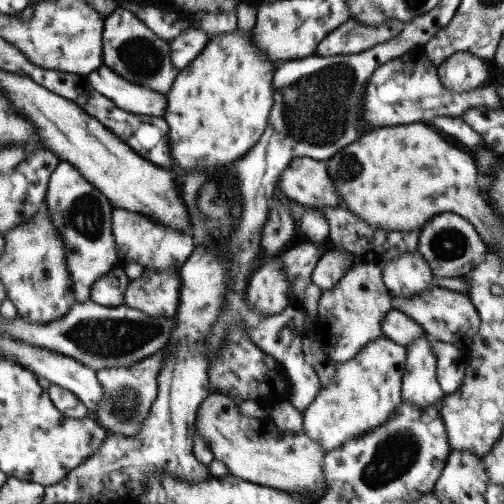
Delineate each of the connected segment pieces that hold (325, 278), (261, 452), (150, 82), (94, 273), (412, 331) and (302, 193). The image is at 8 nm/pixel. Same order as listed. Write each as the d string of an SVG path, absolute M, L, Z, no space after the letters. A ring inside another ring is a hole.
M323 252L323 256L320 257L311 274L311 281L320 287L321 292L332 290L332 287L336 286L336 283L346 274L346 259L348 257L352 256L346 256L344 252Z
M212 391L198 408L195 419L196 433L200 434L208 443L214 459L222 462L231 475L260 486L275 488L287 493L312 492L321 496L326 487L324 473L325 454L324 447L311 440L303 431L301 434L280 432L273 424L264 427L262 419L248 418L240 413L239 404L227 395Z
M118 6L104 18L103 24L103 65L132 82L150 88L160 94L168 94L178 74L171 60L170 43L156 36L133 12Z
M60 161L49 178L45 208L50 211L50 217L60 231L66 247L66 264L76 302L90 299L92 285L105 274L108 274L118 263L118 251L114 235L111 232L111 218L114 208L105 195L72 166Z
M392 309L382 319L382 334L384 337L406 346L424 333L424 328L407 313Z
M298 157L282 171L277 186L285 197L304 206L336 208L340 206L340 196L328 176L328 166L324 161Z

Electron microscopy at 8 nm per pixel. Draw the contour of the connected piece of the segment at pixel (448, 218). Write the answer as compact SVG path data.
M446 212L440 216L432 216L428 224L422 226L418 252L424 257L424 261L430 265L432 274L440 278L456 278L466 276L466 273L476 268L476 265L484 261L487 246L476 231L476 227L468 222L466 218Z

